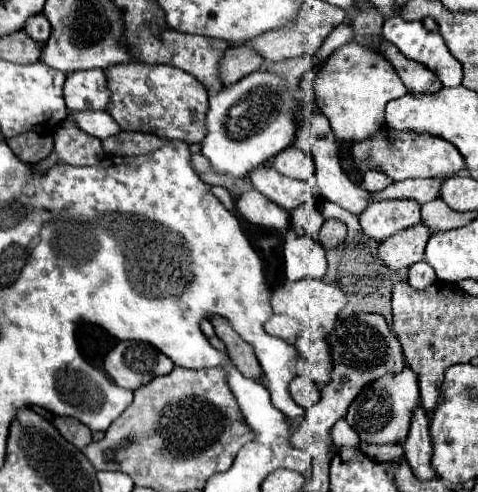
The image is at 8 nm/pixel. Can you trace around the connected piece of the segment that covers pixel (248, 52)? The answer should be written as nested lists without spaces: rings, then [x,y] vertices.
[[[238,44],[234,46],[234,50],[228,50],[222,64],[220,64],[220,78],[224,82],[224,86],[238,82],[240,78],[248,76],[250,72],[260,70],[260,66],[264,64],[264,58],[248,44]]]

